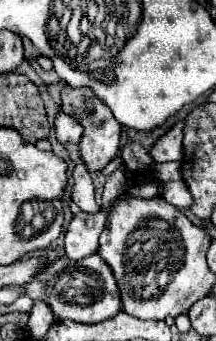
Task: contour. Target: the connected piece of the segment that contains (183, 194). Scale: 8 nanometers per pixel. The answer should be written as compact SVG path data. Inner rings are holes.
M176 180L176 182L168 182L164 184L164 200L170 202L172 206L176 208L182 208L182 210L188 210L194 206L194 198L186 186L184 180Z

